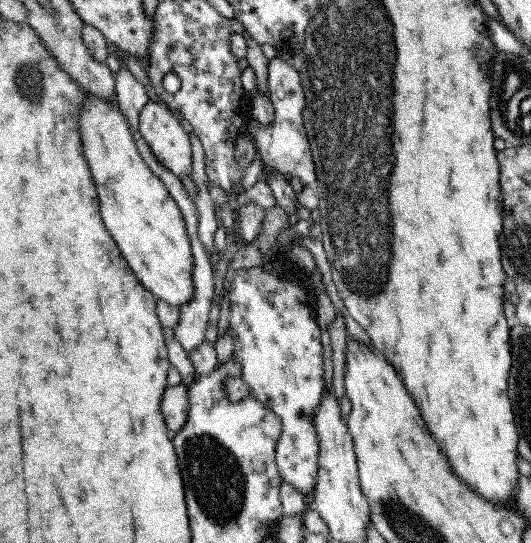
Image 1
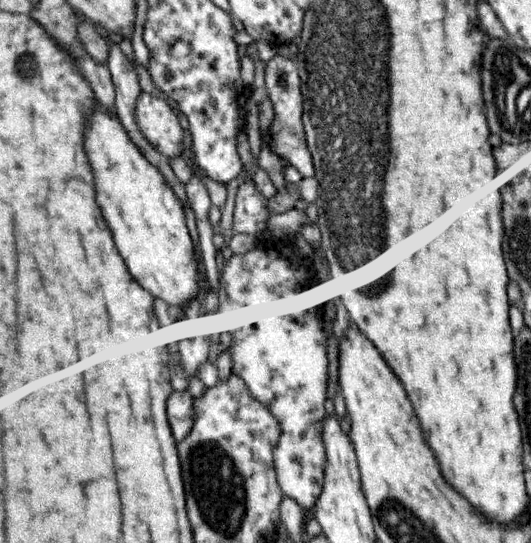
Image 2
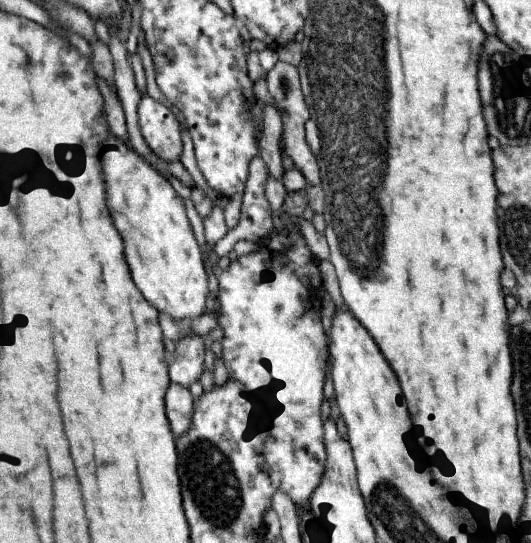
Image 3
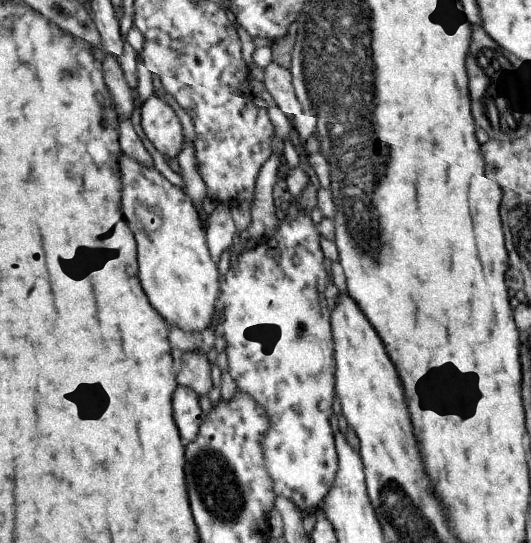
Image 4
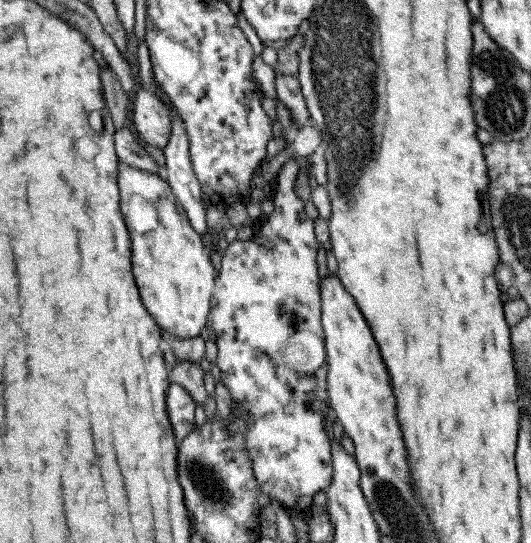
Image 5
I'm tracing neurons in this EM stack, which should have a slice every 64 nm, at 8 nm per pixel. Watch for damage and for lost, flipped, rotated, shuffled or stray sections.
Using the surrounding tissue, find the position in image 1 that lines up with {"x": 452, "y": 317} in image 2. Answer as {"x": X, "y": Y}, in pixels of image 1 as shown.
{"x": 448, "y": 308}

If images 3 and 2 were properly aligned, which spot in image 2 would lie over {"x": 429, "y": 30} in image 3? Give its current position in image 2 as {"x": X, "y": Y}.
{"x": 427, "y": 26}

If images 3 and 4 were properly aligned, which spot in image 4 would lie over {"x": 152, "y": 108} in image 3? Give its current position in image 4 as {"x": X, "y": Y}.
{"x": 159, "y": 111}

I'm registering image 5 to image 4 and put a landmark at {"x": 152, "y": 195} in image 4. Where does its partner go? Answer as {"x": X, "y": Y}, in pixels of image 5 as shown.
{"x": 145, "y": 192}

